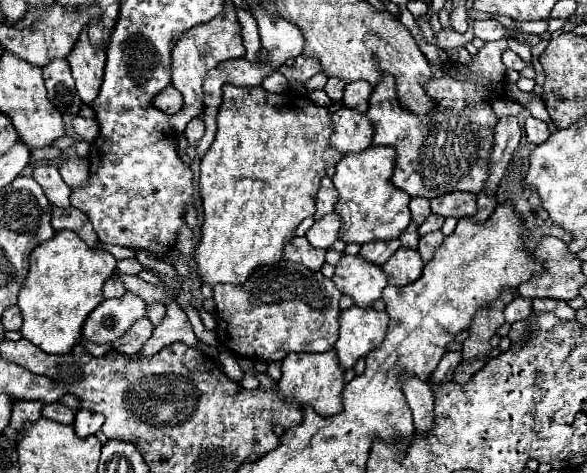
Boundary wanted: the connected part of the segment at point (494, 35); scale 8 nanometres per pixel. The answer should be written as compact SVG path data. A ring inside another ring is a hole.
M489 19L489 21L475 21L475 37L483 39L483 41L499 41L507 35L507 29L495 21L495 19Z

